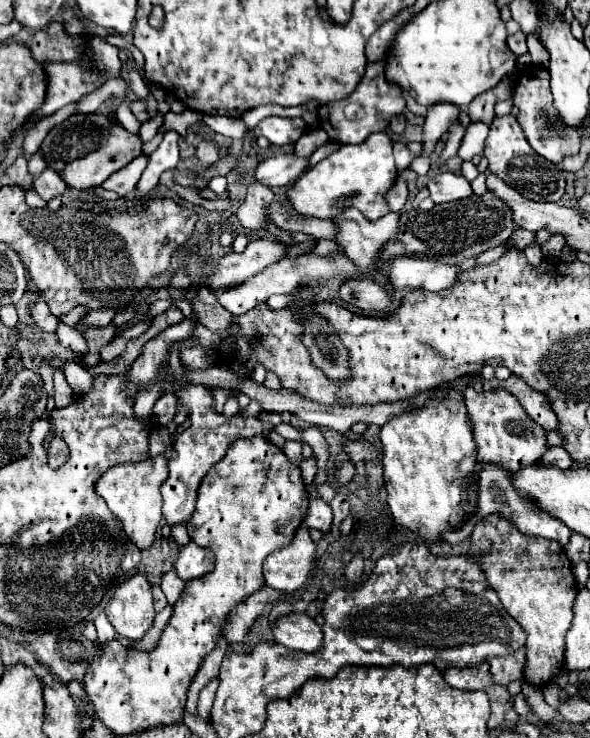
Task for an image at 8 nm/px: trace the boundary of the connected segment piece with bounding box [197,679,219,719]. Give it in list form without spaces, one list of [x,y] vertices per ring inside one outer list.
[[[213,679],[213,681],[209,681],[201,692],[199,693],[199,705],[197,705],[197,713],[199,713],[199,717],[203,717],[203,719],[207,719],[207,715],[209,715],[209,711],[211,711],[211,705],[213,705],[213,697],[215,697],[215,691],[219,687],[219,679]]]

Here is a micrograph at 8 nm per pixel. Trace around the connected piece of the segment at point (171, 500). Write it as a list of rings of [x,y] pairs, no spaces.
[[[177,383],[177,403],[185,405],[189,409],[189,419],[191,427],[187,427],[183,433],[177,435],[173,443],[173,453],[169,457],[169,477],[165,479],[161,487],[163,495],[163,515],[169,525],[177,525],[181,521],[189,521],[191,513],[195,509],[195,499],[197,499],[197,489],[201,485],[201,479],[207,475],[207,471],[225,457],[229,445],[239,439],[239,437],[255,437],[265,431],[265,423],[259,417],[247,417],[247,415],[233,415],[225,417],[223,413],[217,413],[212,409],[214,397],[212,390],[207,385],[199,383]]]

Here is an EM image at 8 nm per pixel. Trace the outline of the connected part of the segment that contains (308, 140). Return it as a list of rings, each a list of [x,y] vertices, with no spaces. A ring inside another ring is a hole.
[[[317,129],[317,131],[309,131],[305,133],[295,145],[293,145],[293,153],[295,155],[301,155],[301,157],[309,157],[315,149],[319,149],[321,145],[325,145],[329,141],[327,133],[323,129]]]

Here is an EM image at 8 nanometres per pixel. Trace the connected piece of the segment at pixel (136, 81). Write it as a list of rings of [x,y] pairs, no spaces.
[[[137,70],[129,72],[129,86],[138,99],[144,100],[148,95],[148,89],[144,84],[142,76]]]

